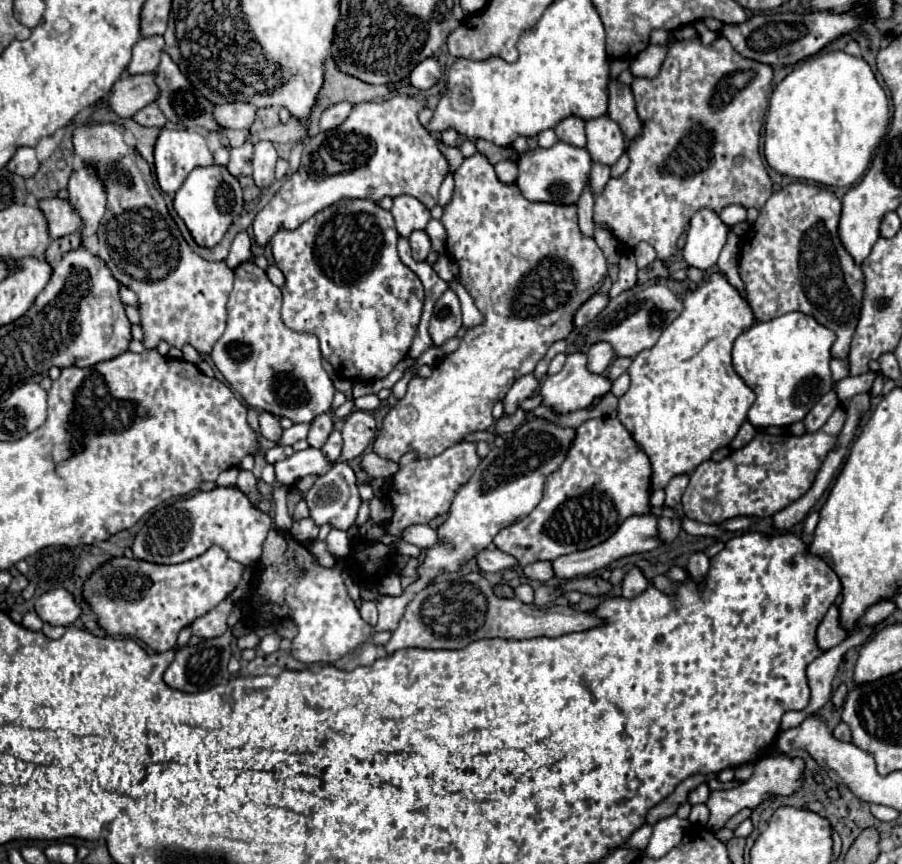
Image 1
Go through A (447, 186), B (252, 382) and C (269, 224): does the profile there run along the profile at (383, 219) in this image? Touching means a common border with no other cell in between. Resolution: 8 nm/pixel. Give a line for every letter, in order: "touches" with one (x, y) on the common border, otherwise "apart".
A: apart
B: touches (299, 331)
C: touches (319, 211)

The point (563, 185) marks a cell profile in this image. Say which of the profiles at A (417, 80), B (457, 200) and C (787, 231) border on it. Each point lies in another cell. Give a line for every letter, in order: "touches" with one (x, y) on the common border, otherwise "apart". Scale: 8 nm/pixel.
A: apart
B: touches (540, 201)
C: apart

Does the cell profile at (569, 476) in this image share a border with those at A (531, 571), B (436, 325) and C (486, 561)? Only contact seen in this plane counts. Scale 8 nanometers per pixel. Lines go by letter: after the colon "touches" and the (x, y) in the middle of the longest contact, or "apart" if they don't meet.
A: touches (537, 561)
B: apart
C: touches (508, 553)

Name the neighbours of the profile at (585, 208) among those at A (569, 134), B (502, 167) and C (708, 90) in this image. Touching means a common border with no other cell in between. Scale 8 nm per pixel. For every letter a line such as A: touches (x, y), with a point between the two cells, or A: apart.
A: apart
B: apart
C: touches (593, 209)

